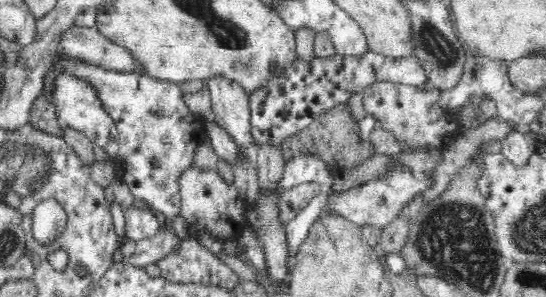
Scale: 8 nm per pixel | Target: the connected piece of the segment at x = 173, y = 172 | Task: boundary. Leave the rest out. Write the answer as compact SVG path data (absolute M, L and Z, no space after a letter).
M62 51L56 56L53 69L89 79L97 87L105 111L114 120L118 130L119 146L116 165L120 178L125 181L133 197L137 200L143 200L150 207L150 210L161 217L173 218L173 215L179 215L181 200L177 185L178 174L193 164L196 151L201 149L205 140L208 139L207 127L205 127L205 122L208 119L191 111L187 101L185 101L189 94L197 93L202 89L203 82L192 80L173 83L150 77L147 74L109 72L79 59L64 56Z

